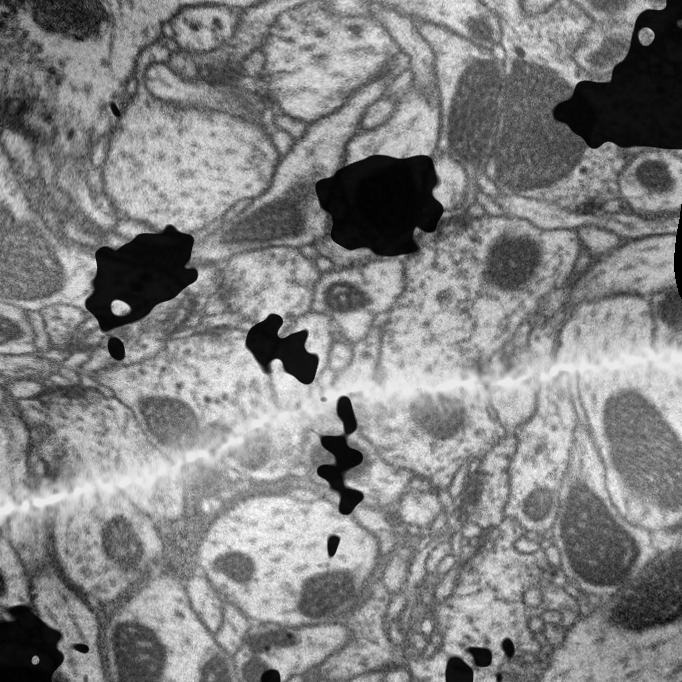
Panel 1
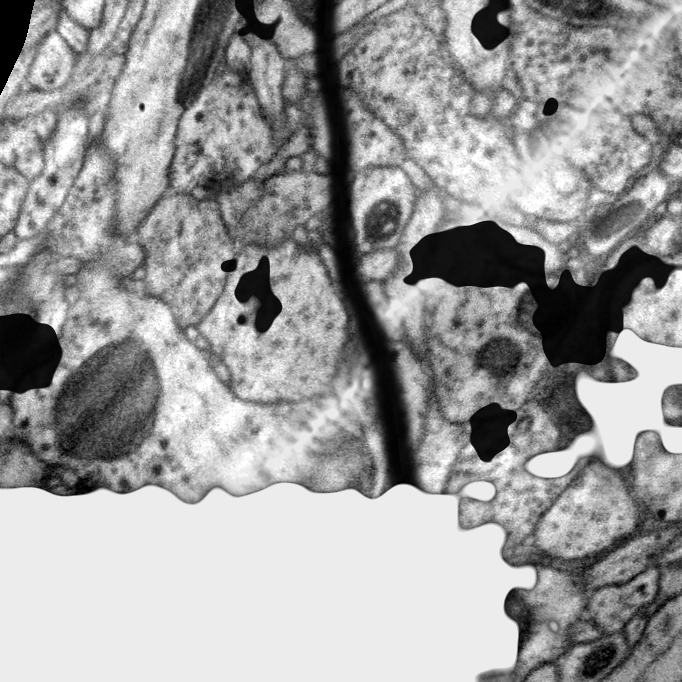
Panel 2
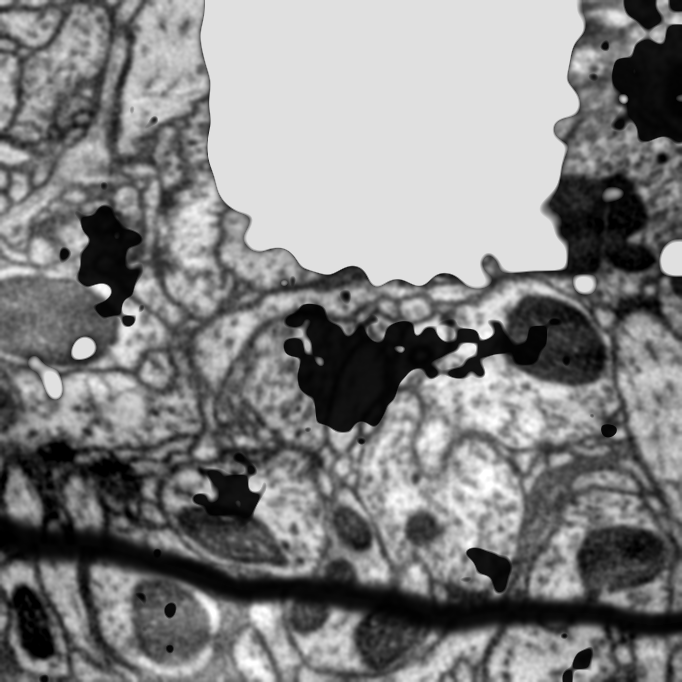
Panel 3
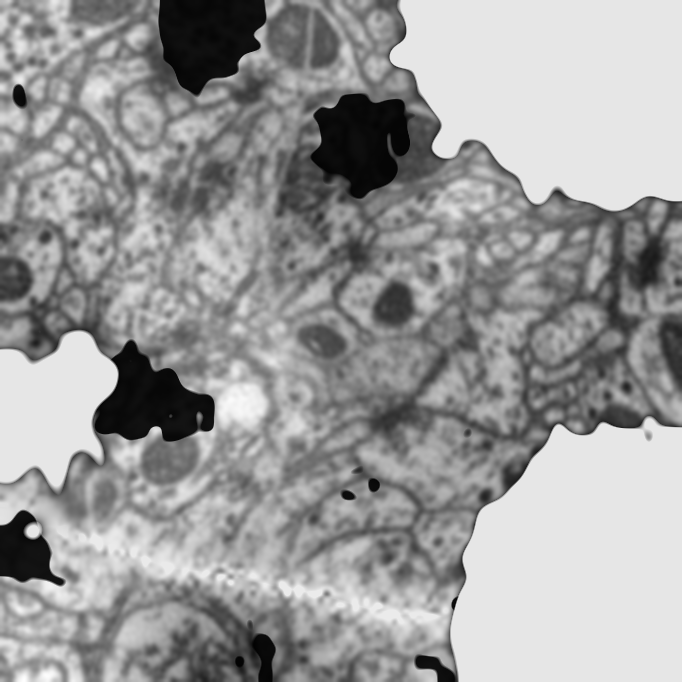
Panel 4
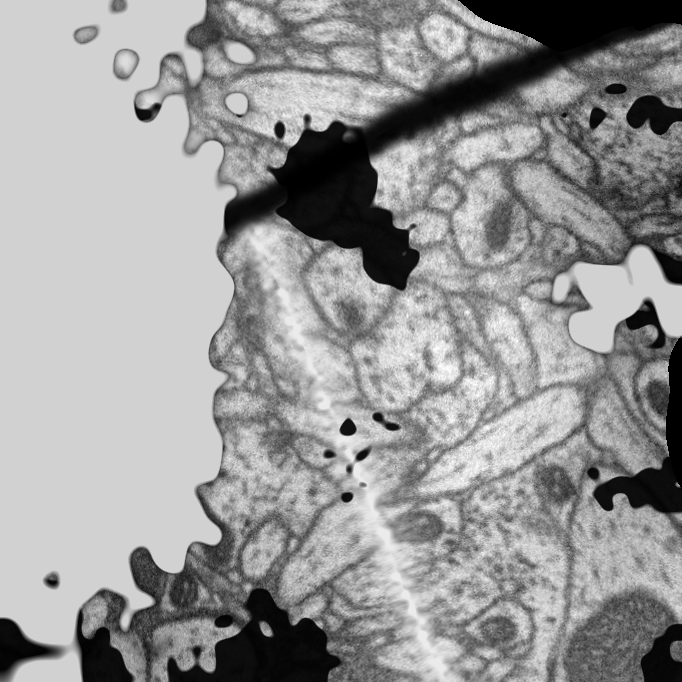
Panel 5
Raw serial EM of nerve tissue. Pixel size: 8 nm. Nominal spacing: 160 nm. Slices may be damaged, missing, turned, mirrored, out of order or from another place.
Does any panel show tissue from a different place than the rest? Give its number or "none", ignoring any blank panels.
4

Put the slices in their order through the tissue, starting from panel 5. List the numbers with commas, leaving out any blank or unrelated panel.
5, 2, 1, 3

